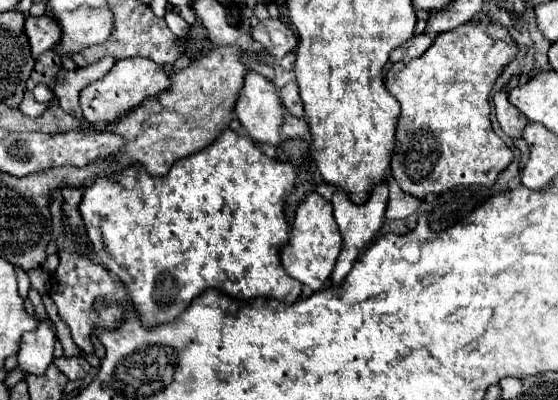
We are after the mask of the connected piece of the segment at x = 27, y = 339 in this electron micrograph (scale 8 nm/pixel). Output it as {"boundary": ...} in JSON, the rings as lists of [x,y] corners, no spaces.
{"boundary":[[[40,322],[38,330],[26,332],[20,340],[18,350],[18,368],[24,374],[44,374],[48,364],[52,364],[56,336],[50,328],[50,322]]]}

